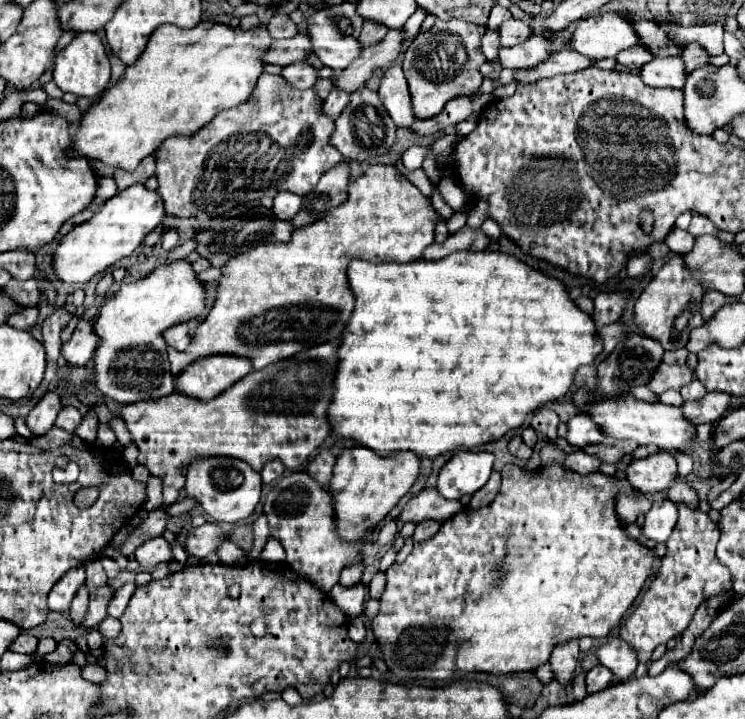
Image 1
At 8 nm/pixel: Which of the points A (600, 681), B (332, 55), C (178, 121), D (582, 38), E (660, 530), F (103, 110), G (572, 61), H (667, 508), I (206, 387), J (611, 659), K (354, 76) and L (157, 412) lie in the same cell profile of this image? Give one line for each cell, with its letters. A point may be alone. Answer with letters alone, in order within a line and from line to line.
A
B
C F
D
E H
G
I
J
K
L

